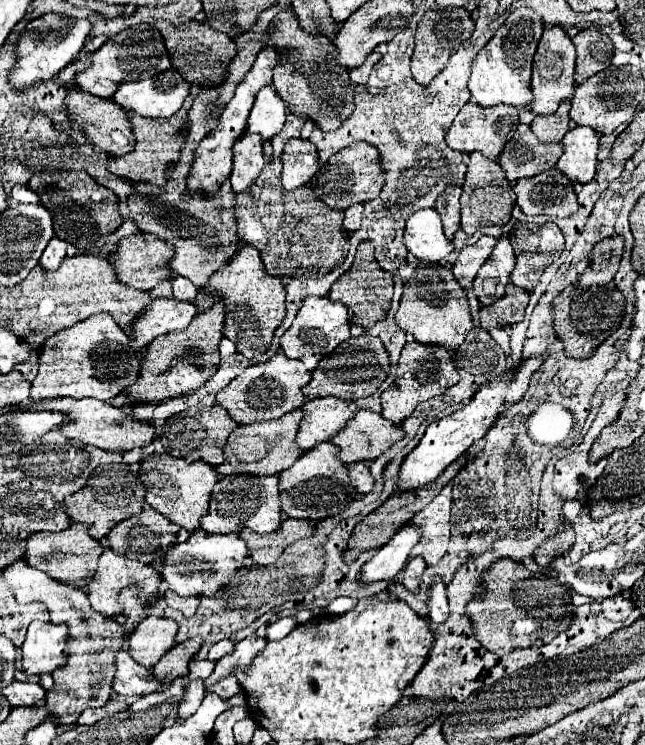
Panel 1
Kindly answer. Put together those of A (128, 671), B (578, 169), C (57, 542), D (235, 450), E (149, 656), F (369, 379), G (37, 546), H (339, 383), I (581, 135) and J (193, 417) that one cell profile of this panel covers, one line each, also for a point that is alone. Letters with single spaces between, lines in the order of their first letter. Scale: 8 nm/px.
A
B I
C G
D
E
F H
J

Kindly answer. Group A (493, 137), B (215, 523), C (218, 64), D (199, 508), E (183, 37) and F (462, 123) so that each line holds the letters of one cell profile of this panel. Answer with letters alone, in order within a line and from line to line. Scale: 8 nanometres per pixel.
A F
B
C E
D

